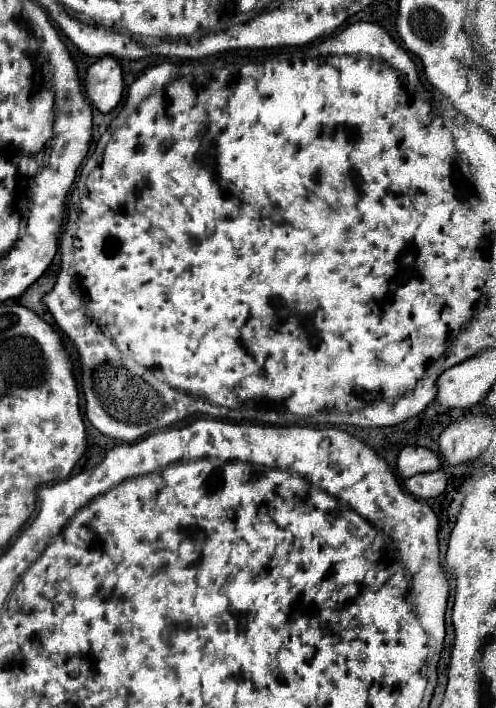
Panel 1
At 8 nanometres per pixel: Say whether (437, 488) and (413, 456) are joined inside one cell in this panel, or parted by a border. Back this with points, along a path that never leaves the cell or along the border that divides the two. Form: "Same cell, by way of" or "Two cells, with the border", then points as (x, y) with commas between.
Two cells, with the border (402, 481), (409, 479), (414, 475), (419, 475), (422, 473), (431, 473), (432, 471), (438, 471), (438, 469), (444, 468)

